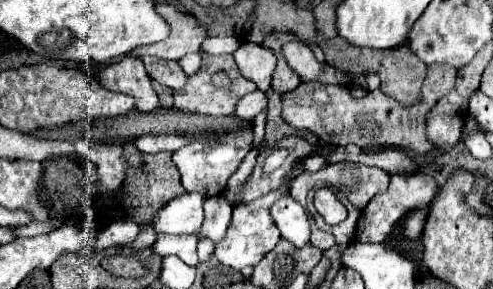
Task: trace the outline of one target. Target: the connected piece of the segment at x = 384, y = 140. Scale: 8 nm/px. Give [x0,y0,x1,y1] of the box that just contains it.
[281,81,433,155]

